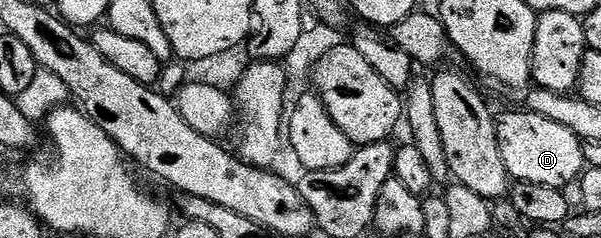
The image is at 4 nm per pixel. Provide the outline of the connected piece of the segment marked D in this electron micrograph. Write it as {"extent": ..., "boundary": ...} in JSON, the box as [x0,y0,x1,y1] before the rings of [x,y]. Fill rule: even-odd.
{"extent":[495,111,585,189],"boundary":[[[530,111],[523,113],[499,113],[495,130],[500,144],[501,159],[504,160],[508,175],[515,181],[541,183],[545,187],[564,189],[571,181],[579,180],[585,168],[585,145],[569,127],[545,119]]]}

